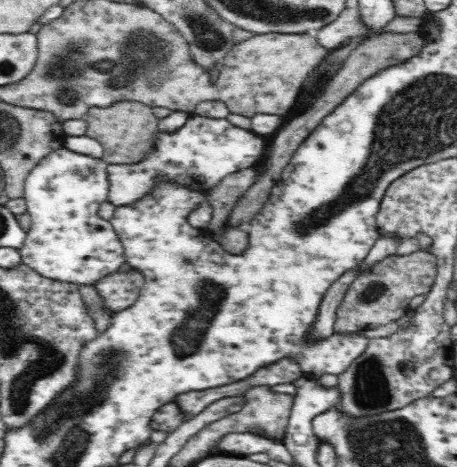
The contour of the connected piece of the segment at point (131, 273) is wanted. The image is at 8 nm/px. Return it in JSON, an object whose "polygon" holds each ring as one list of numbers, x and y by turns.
{"polygon":[[125,261,115,272,95,281,93,286,102,298,100,308,113,315,131,307,139,297,145,280,145,276,138,269]]}

